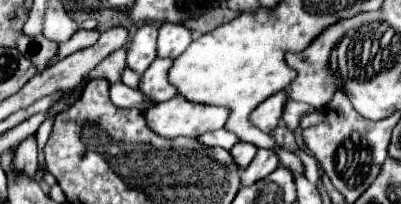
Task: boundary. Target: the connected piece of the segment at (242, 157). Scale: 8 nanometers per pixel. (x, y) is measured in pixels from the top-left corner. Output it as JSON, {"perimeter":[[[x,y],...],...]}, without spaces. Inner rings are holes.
{"perimeter":[[[243,142],[243,144],[231,148],[233,162],[239,166],[239,170],[245,170],[245,168],[251,164],[255,152],[257,152],[257,146],[251,146],[251,144],[247,144],[247,142]]]}

